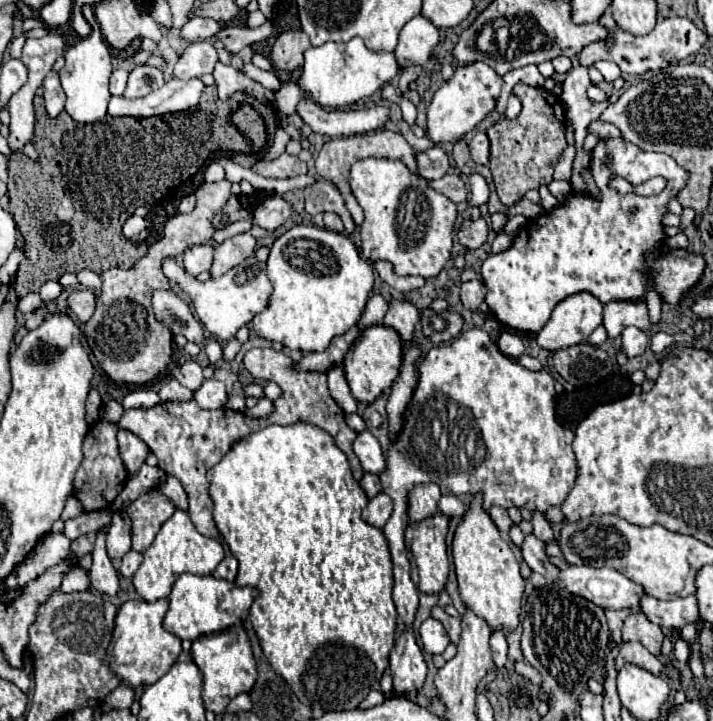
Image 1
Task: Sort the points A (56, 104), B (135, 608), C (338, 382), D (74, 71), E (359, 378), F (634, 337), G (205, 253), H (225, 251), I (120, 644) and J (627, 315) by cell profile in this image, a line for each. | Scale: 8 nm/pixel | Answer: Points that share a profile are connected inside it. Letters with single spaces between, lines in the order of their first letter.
A
B I
C
D
E
F
G
H
J

